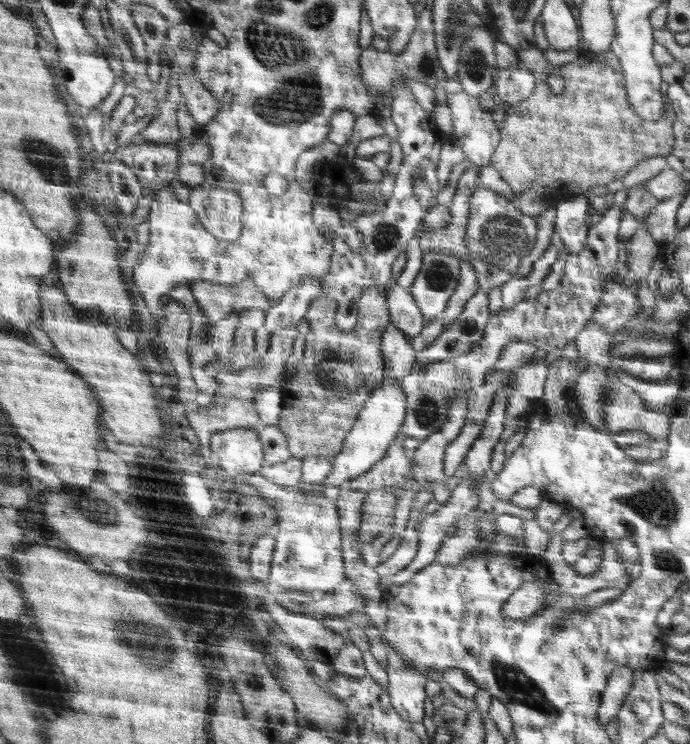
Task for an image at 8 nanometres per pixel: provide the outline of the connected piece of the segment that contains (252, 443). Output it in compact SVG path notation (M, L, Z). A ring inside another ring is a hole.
M238 427L218 432L210 440L210 448L218 454L220 466L232 476L256 472L262 464L262 444L252 428Z

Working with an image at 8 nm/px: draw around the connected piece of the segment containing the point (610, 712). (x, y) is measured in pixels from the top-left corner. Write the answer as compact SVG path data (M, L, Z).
M620 667L614 670L608 679L605 697L598 706L599 725L605 727L618 715L626 695L634 684L634 671L630 668Z

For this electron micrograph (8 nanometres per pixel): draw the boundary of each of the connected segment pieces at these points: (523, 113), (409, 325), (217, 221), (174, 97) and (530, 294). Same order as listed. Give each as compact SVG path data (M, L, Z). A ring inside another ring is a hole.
M536 47L517 52L518 60L526 66L536 78L534 92L526 100L508 105L504 123L500 126L501 142L490 157L490 166L495 168L511 186L517 195L530 189L548 188L555 200L571 199L582 194L589 194L592 186L604 186L622 180L622 177L644 159L654 155L666 156L673 153L673 117L670 108L666 116L658 120L642 120L626 102L625 72L620 58L611 50L601 53L585 52L574 62L564 66L552 66L545 53ZM551 74L558 74L564 80L564 92L554 94L546 79Z
M393 283L386 292L385 299L391 313L390 323L404 331L408 339L414 339L427 323L411 291Z
M202 182L192 187L189 195L188 204L212 236L230 242L239 240L243 229L243 204L234 190Z
M173 77L164 104L159 106L158 117L152 119L149 126L141 131L148 143L172 145L178 150L177 143L182 136L178 127L177 109L181 99L177 77Z
M536 266L533 272L522 279L511 279L501 287L503 309L509 310L518 302L537 297L542 291L542 278L546 278L546 270L542 266Z

